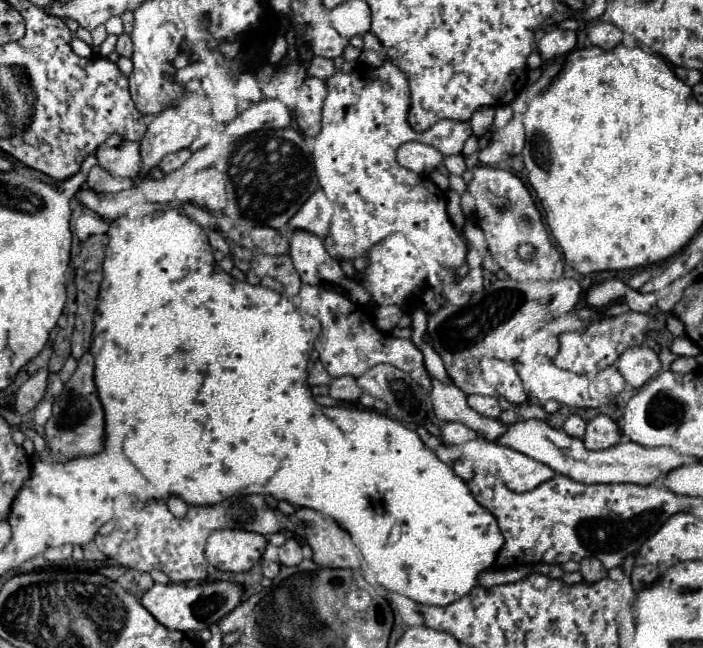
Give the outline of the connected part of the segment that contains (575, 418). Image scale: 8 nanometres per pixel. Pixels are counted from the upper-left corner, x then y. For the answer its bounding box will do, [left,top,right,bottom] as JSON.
[562,415,586,437]

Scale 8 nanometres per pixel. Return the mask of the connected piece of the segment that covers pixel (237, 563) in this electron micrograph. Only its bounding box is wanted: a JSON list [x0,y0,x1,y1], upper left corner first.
[206,529,266,571]

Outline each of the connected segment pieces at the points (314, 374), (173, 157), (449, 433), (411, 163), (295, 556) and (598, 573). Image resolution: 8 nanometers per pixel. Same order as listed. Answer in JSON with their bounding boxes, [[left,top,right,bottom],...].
[[308,361,332,385],[160,149,190,173],[440,423,478,445],[396,141,444,175],[280,537,304,567],[582,557,608,583]]

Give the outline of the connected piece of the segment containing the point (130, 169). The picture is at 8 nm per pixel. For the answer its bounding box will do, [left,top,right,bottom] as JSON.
[96,141,140,177]

